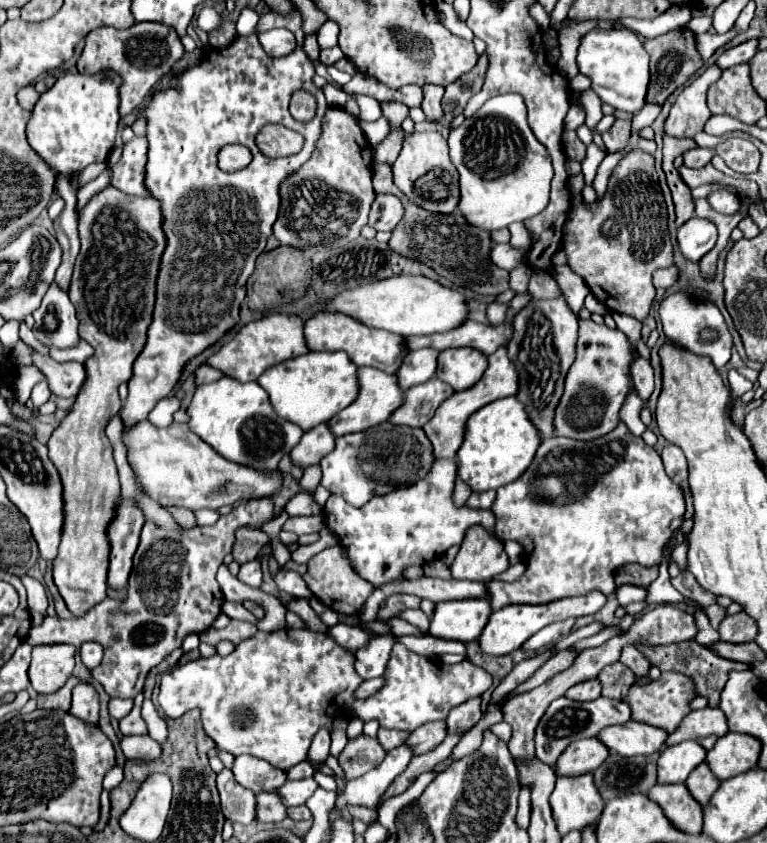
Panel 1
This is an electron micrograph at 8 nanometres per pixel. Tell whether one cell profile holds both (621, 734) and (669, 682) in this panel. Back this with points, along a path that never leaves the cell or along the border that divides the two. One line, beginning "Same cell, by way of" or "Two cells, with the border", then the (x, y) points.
Two cells, with the border (631, 718), (634, 721), (639, 721), (640, 723), (647, 723), (652, 727), (662, 728), (669, 734)

